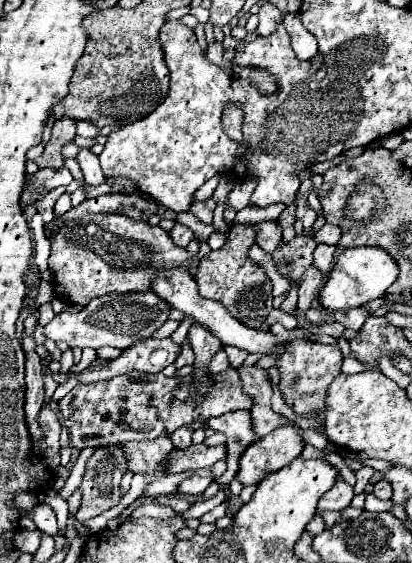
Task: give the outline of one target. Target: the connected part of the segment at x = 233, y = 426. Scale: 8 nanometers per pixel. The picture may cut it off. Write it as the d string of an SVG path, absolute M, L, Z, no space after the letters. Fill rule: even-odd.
M229 411L225 415L213 417L207 421L207 425L215 431L221 431L227 435L227 471L217 479L219 485L229 487L231 479L235 477L239 469L239 457L247 445L257 441L255 433L251 431L251 417L249 411Z

